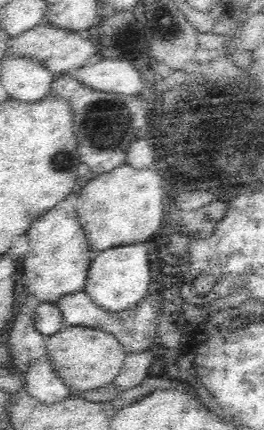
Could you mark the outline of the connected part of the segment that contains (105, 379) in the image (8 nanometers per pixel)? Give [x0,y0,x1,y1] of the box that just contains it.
[45,326,126,393]

